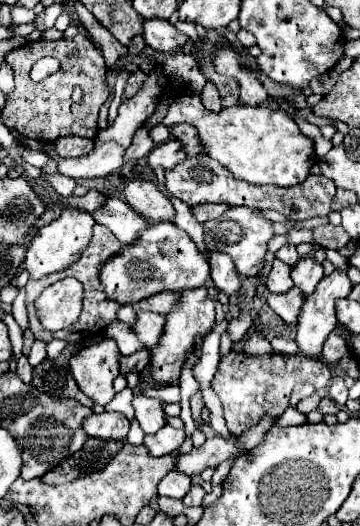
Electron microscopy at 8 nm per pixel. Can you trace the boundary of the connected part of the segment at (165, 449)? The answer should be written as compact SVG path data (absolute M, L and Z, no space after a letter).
M164 425L164 429L160 429L158 433L144 437L144 447L152 457L162 457L178 449L182 441L184 441L184 429L172 429L170 425Z

